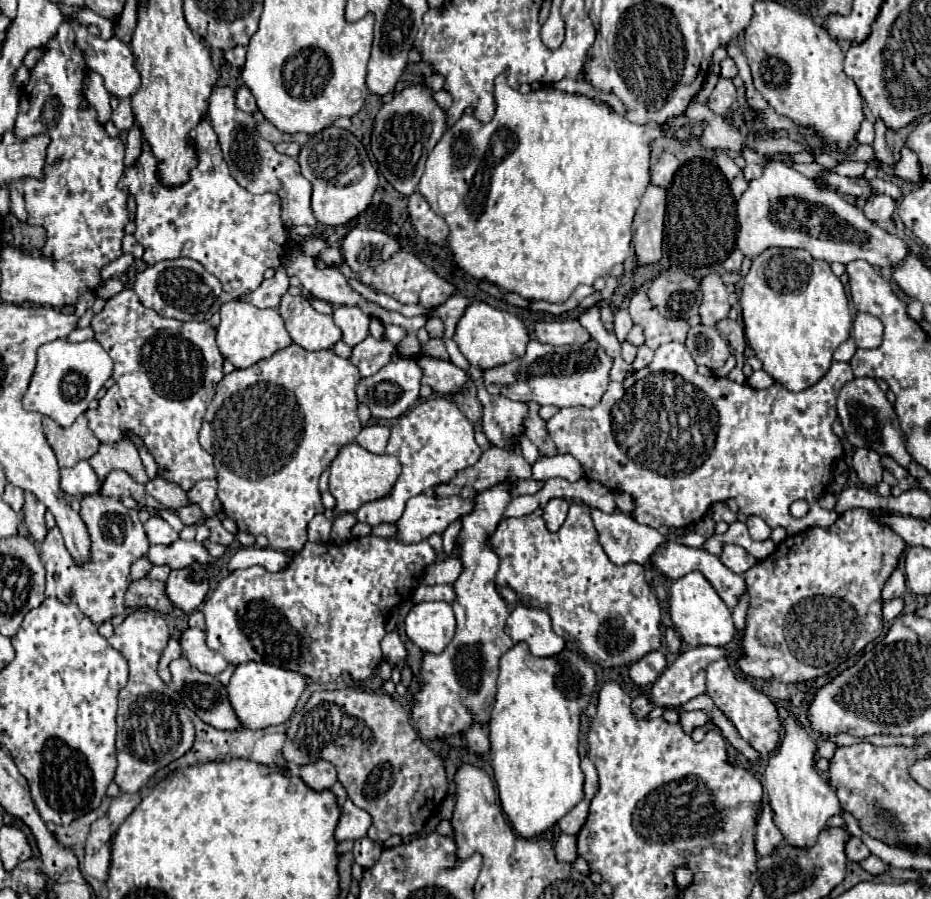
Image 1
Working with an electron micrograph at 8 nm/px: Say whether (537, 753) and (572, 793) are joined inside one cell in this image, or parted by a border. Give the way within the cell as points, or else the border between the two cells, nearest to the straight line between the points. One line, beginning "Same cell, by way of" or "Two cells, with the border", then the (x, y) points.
Same cell, by way of (558, 770)

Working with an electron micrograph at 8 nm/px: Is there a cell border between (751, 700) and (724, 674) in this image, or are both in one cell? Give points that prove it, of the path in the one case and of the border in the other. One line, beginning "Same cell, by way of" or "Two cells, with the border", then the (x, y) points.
Same cell, by way of (740, 687)

